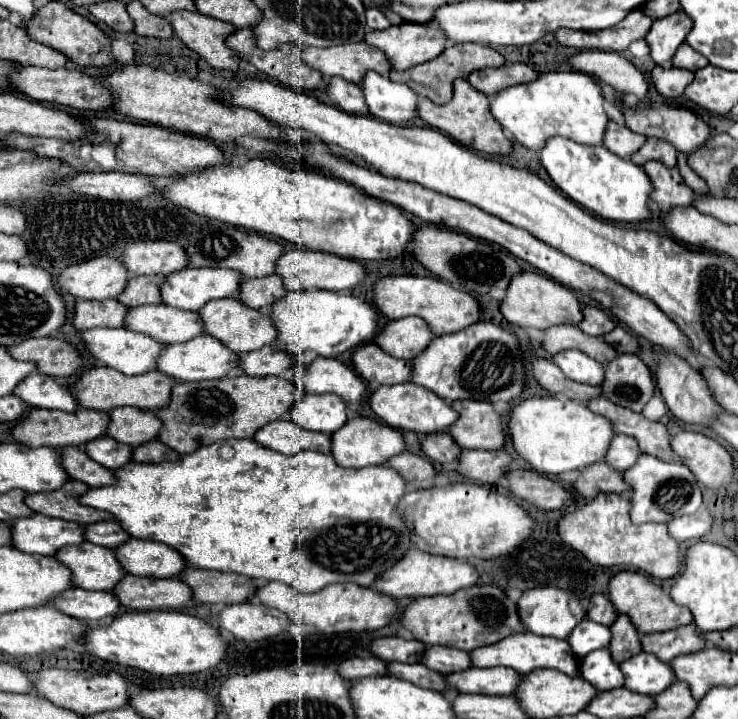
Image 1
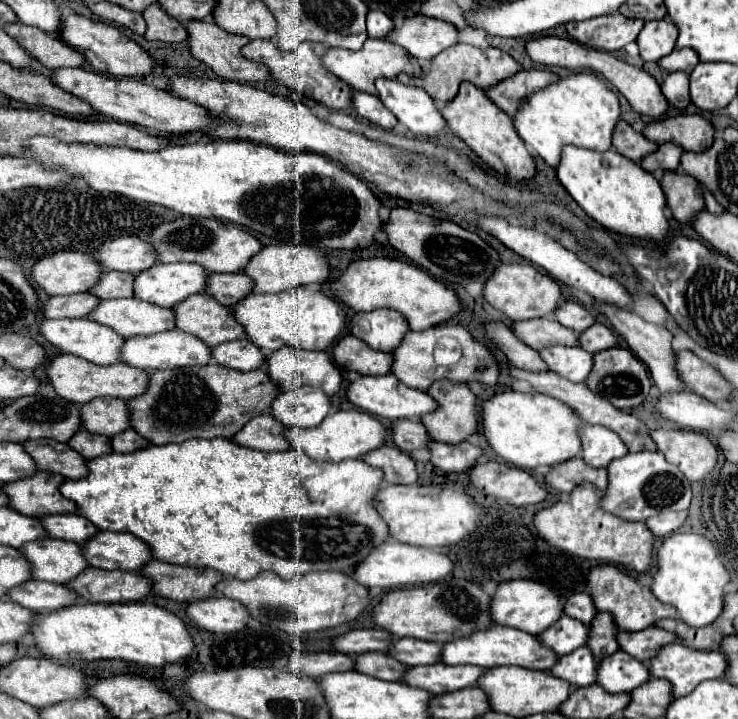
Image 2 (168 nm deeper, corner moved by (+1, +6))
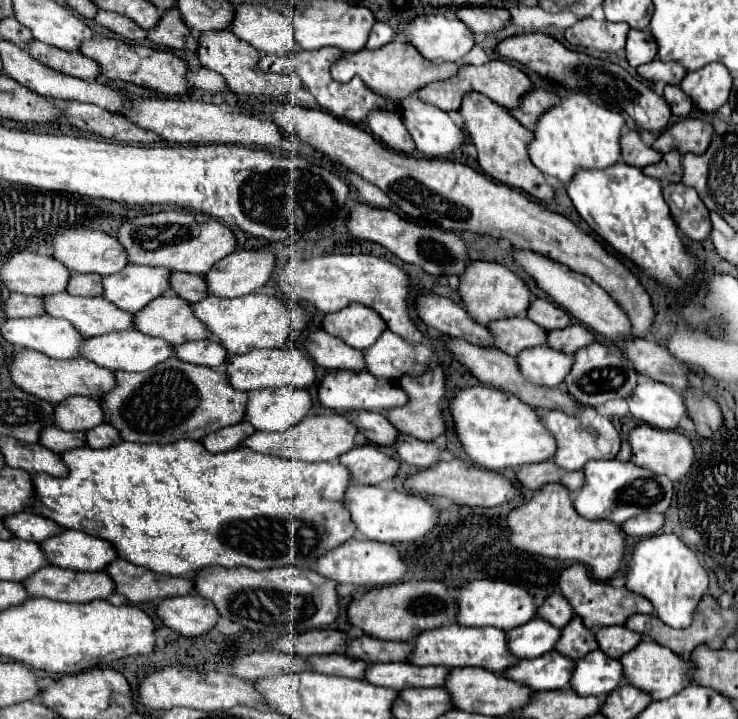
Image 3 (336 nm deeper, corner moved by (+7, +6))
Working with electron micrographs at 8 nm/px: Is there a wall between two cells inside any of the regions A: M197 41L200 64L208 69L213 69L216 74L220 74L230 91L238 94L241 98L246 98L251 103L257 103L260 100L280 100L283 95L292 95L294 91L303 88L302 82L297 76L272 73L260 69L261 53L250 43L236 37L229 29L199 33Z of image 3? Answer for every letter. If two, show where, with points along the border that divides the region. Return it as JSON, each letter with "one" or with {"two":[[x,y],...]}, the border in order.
{"A":"one"}

